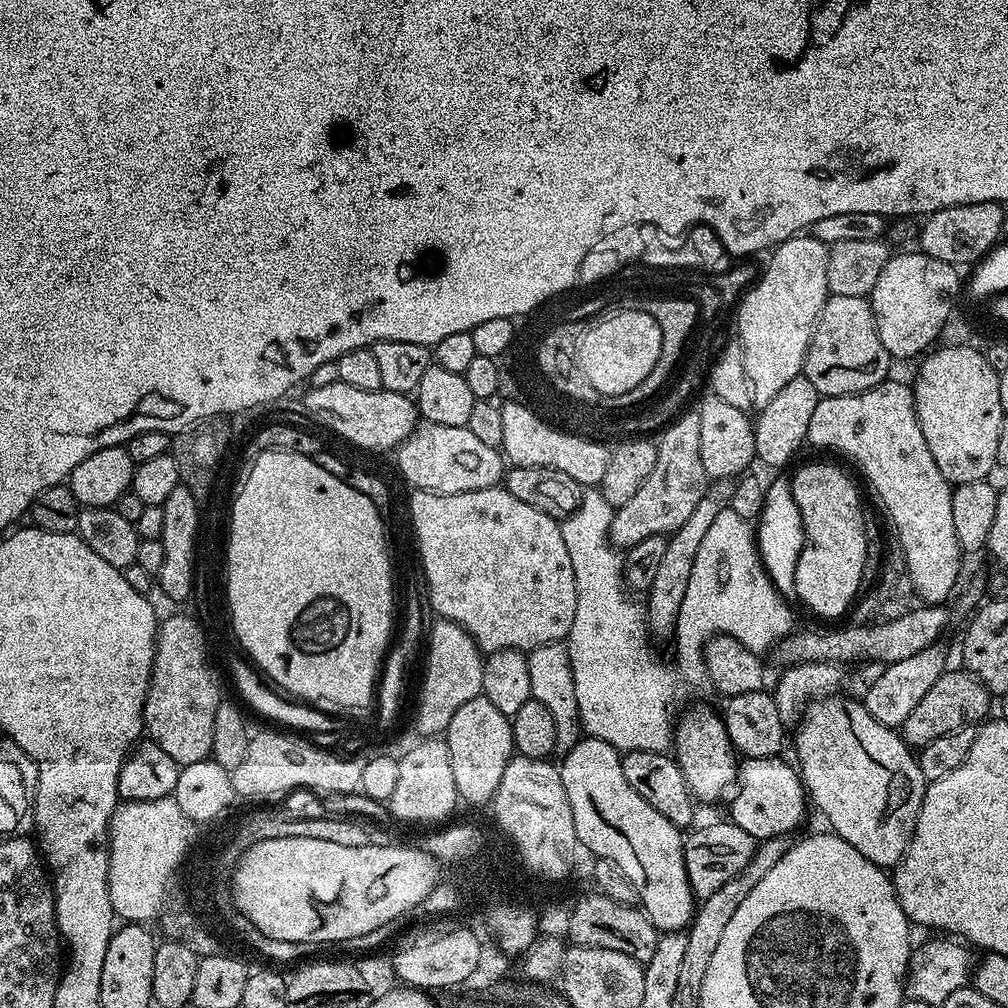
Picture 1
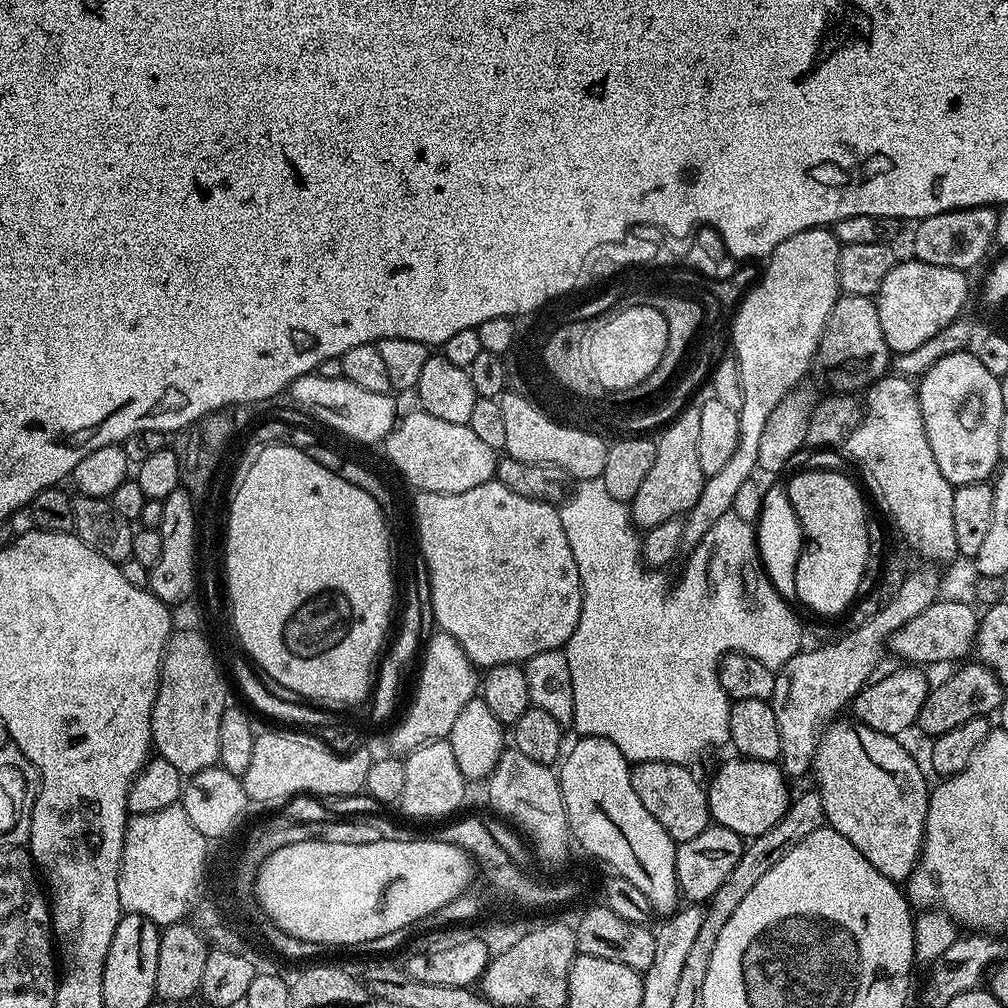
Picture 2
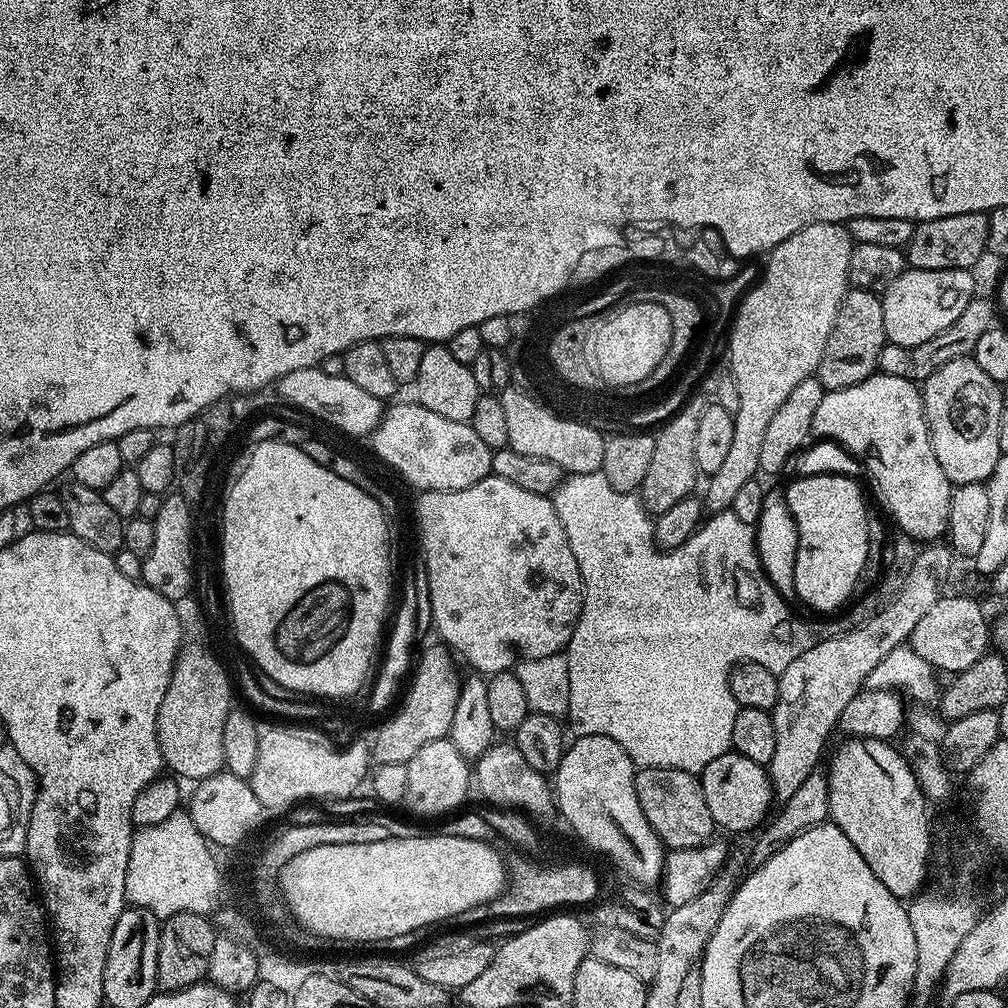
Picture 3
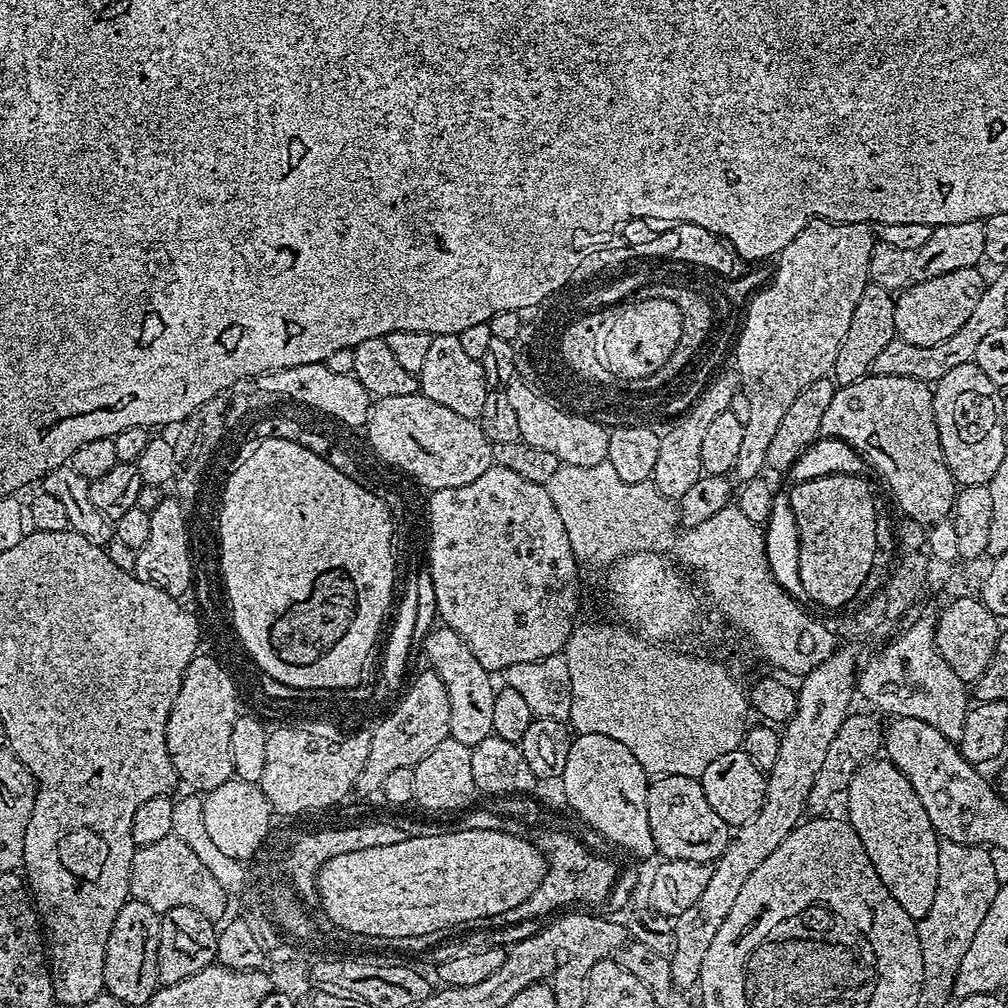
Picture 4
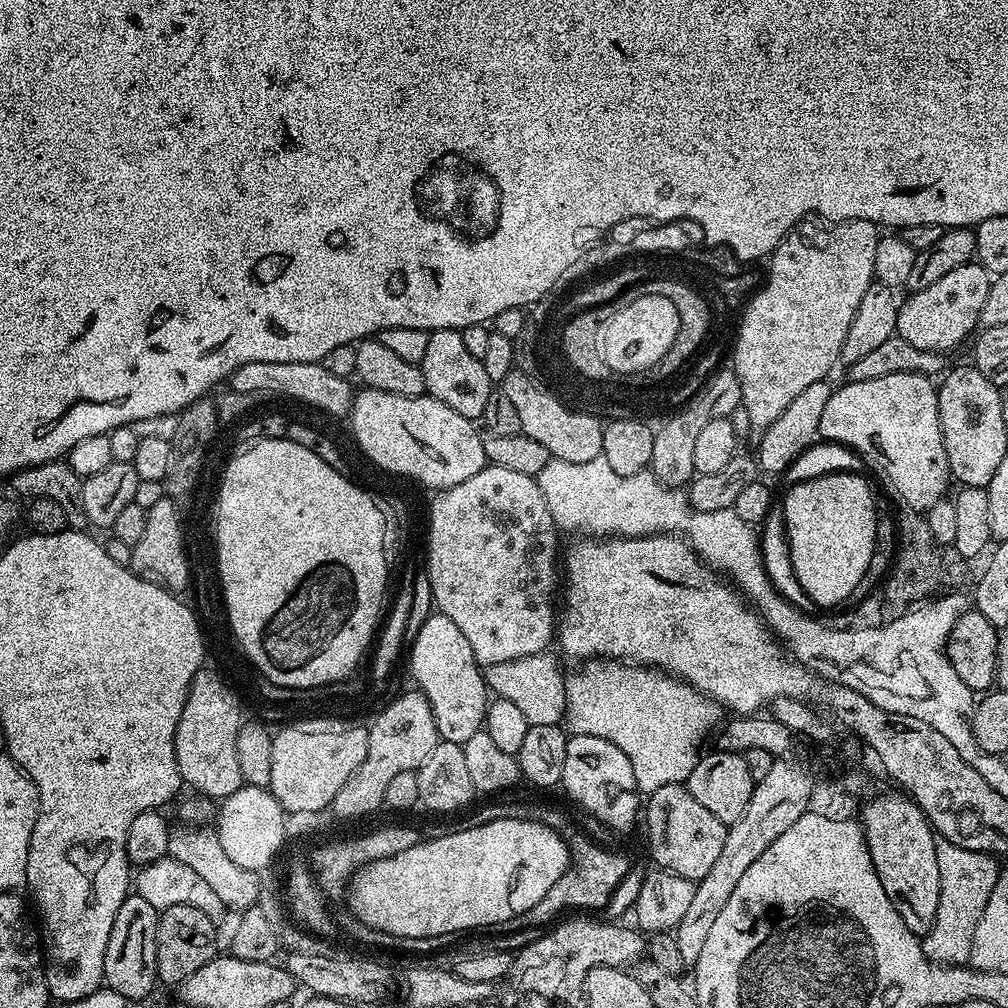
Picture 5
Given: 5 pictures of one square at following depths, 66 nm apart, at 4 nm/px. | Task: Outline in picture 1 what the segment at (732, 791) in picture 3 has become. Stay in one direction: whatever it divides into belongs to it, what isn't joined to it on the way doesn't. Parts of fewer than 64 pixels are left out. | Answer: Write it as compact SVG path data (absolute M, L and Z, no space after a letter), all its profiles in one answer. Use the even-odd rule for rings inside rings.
M779 755L745 759L738 768L738 779L731 793L733 796L730 820L758 842L795 833L795 828L800 824L800 815L804 812L804 781L800 779L799 771L782 759Z

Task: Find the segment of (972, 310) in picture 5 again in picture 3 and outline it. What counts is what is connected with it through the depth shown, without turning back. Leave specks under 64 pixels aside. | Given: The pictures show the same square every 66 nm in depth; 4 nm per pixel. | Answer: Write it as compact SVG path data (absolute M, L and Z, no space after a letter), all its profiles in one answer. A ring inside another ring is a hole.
M905 267L903 272L887 281L885 292L882 292L882 322L886 326L885 341L898 346L922 346L922 342L930 342L942 330L954 326L962 318L962 310L970 306L977 295L976 280L967 268L951 268L950 270L918 270Z

